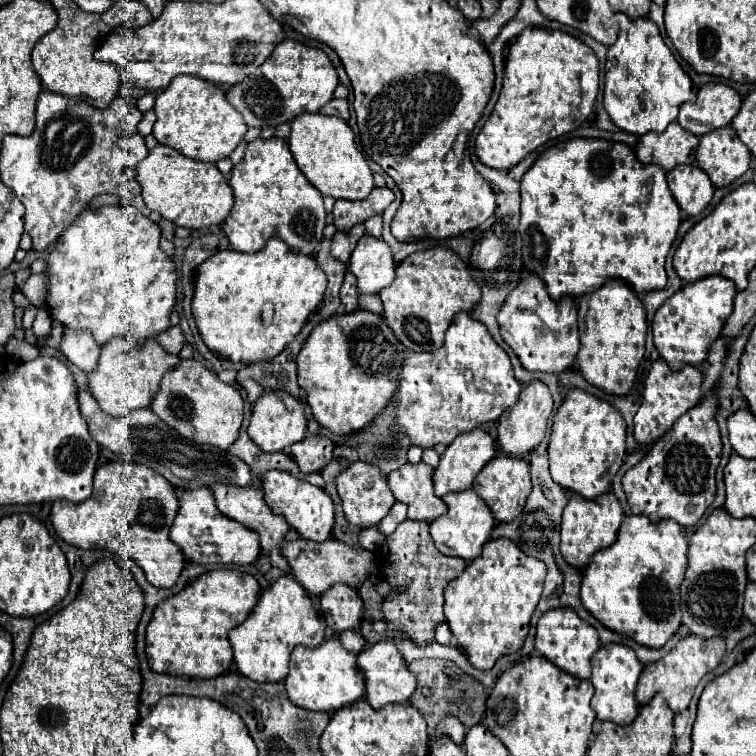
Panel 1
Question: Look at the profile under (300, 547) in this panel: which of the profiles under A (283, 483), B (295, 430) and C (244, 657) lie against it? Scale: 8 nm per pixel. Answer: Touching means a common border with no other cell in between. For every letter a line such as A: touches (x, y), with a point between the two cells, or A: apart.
A: touches (316, 540)
B: apart
C: touches (301, 585)

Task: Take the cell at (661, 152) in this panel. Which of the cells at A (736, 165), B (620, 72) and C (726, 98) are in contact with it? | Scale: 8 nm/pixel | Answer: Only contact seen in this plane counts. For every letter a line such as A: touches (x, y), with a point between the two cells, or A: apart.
A: touches (695, 150)
B: touches (658, 132)
C: touches (686, 129)

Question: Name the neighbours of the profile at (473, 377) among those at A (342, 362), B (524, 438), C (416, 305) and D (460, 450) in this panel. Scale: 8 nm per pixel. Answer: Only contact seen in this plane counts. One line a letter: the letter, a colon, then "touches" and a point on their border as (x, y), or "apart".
A: touches (399, 376)
B: touches (512, 405)
C: touches (443, 338)
D: touches (463, 432)

